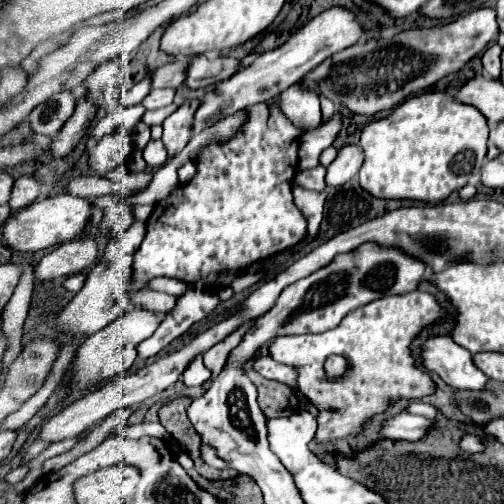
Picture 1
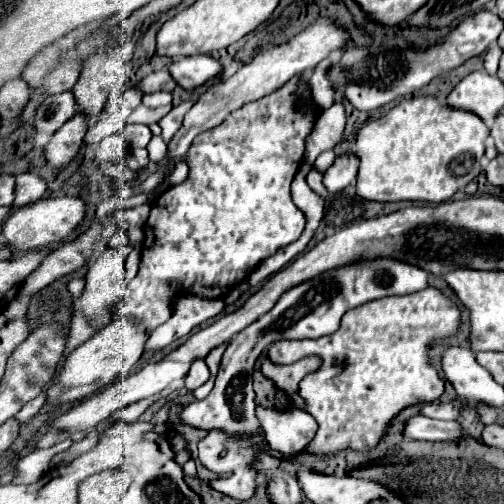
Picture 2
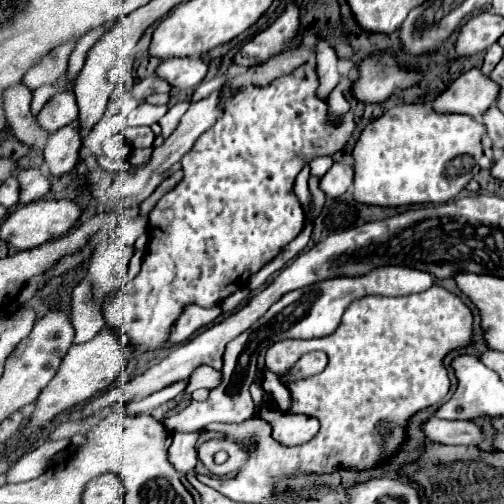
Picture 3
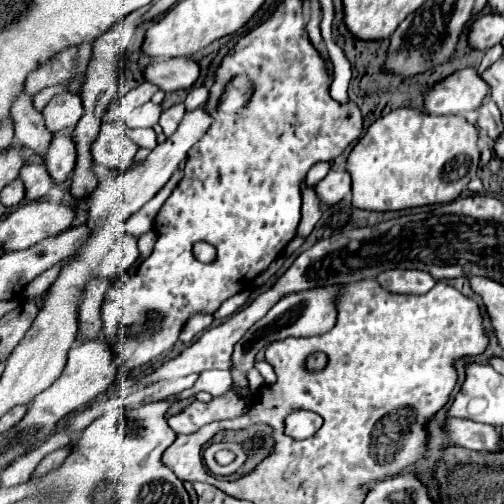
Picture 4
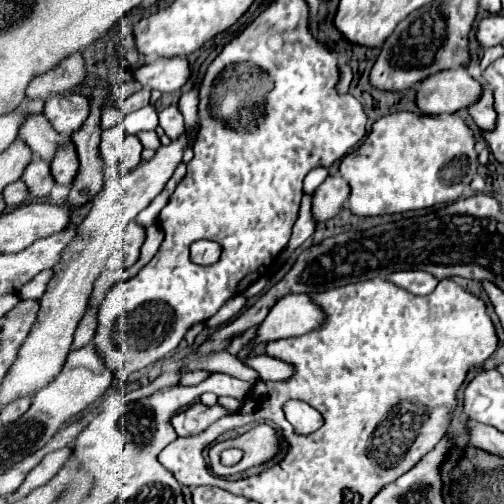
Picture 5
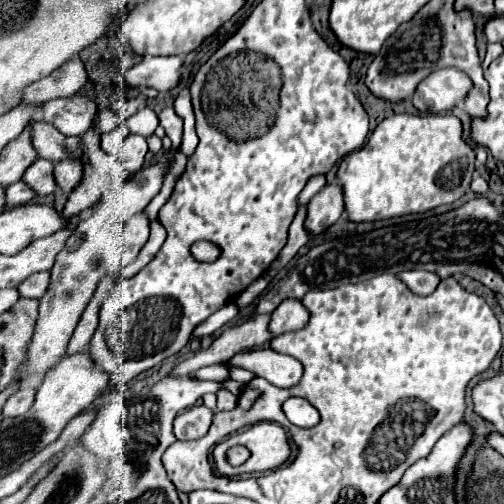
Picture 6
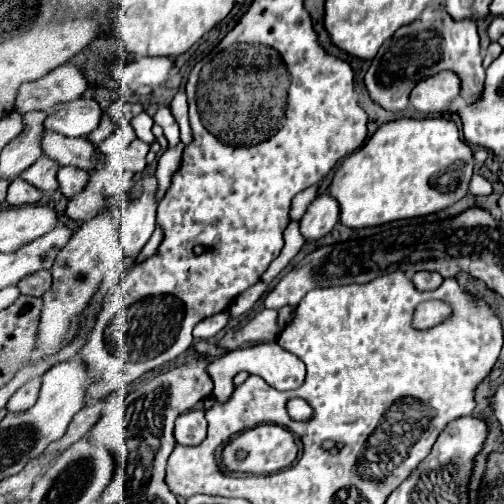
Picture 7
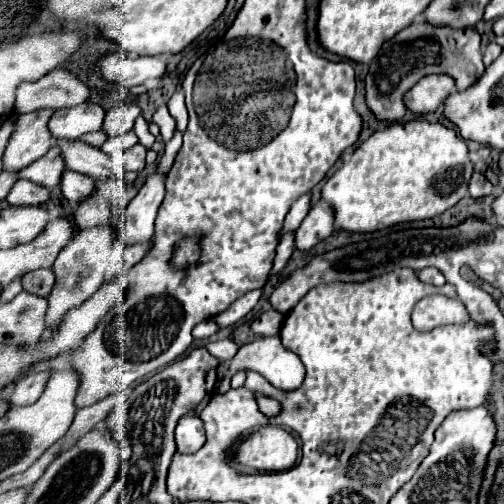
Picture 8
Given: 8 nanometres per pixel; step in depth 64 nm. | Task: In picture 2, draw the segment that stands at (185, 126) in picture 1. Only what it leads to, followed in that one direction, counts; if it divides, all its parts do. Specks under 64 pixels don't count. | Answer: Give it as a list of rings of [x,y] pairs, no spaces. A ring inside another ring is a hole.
[[[190,100],[174,106],[172,112],[166,114],[166,116],[158,122],[160,128],[162,128],[162,140],[164,140],[166,144],[170,144],[170,140],[174,138],[174,134],[182,128],[182,120],[184,120],[184,114],[188,112],[188,108],[190,108]]]

